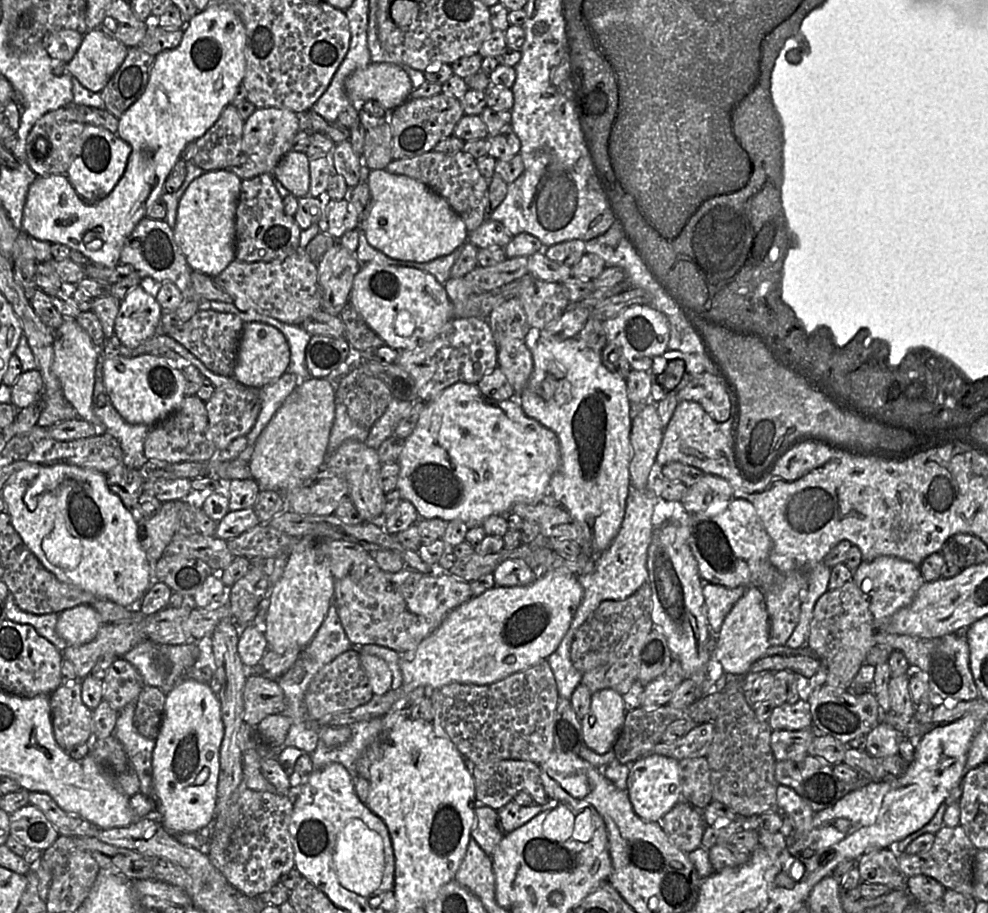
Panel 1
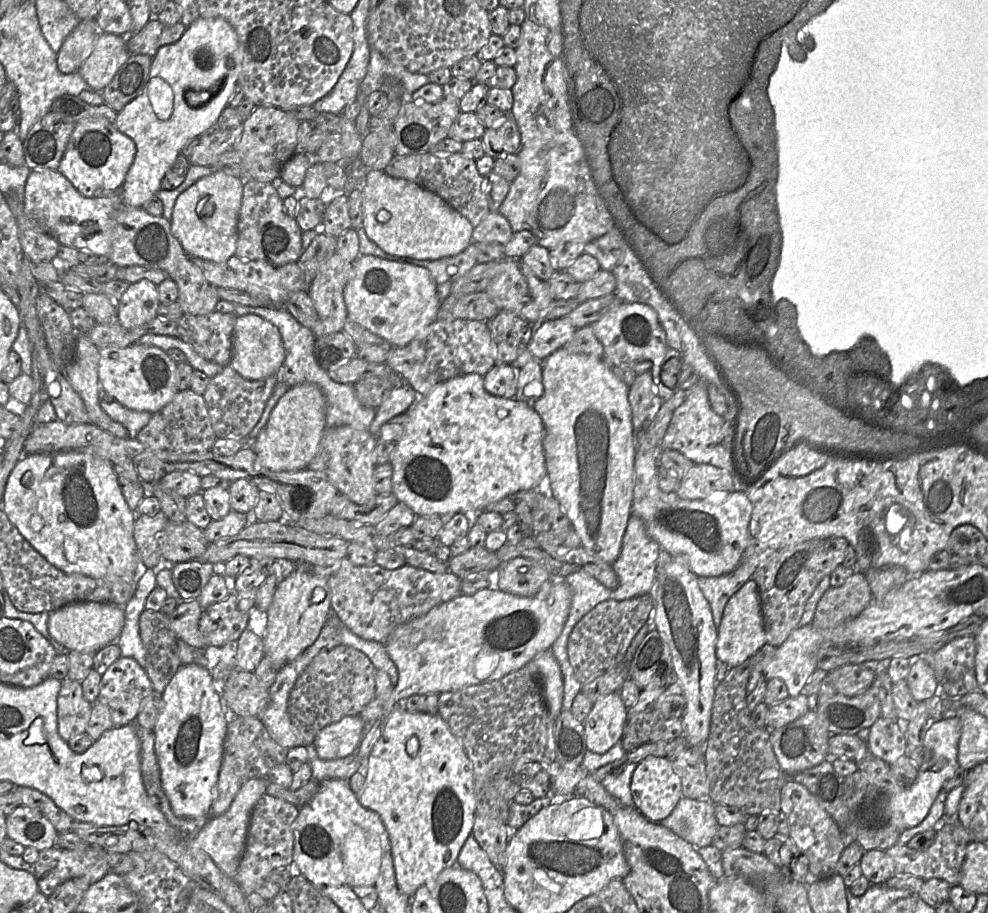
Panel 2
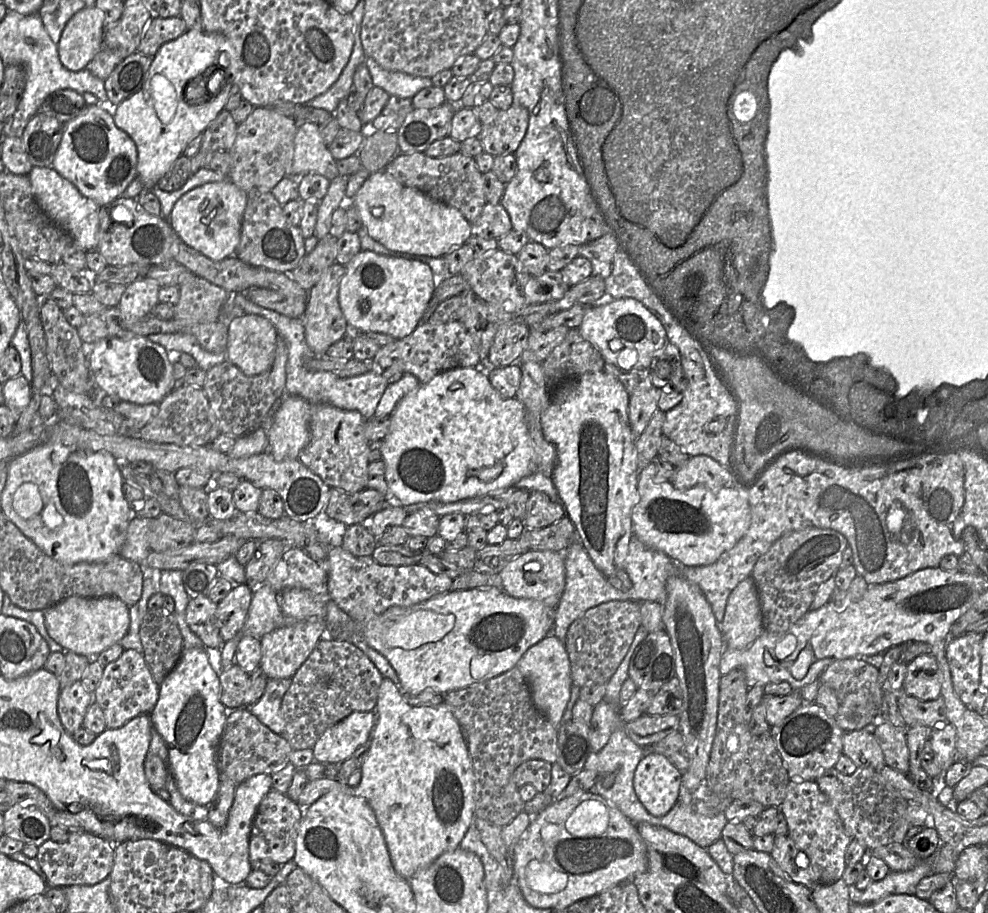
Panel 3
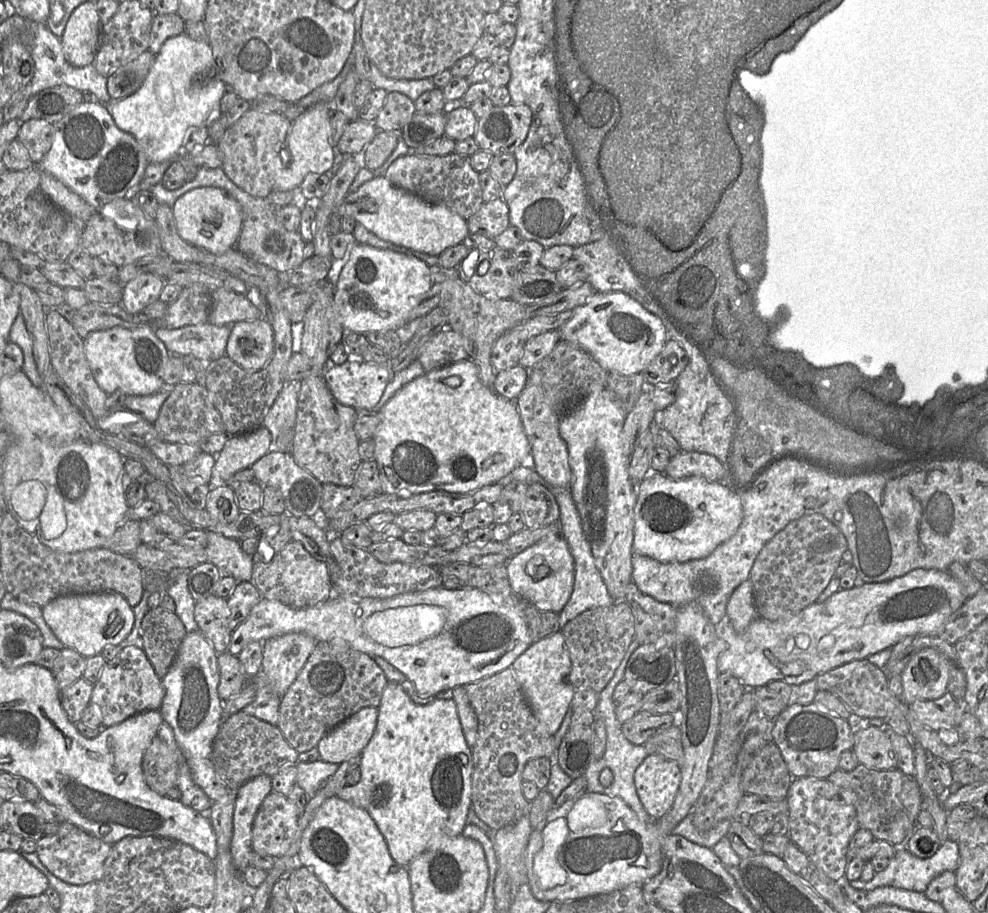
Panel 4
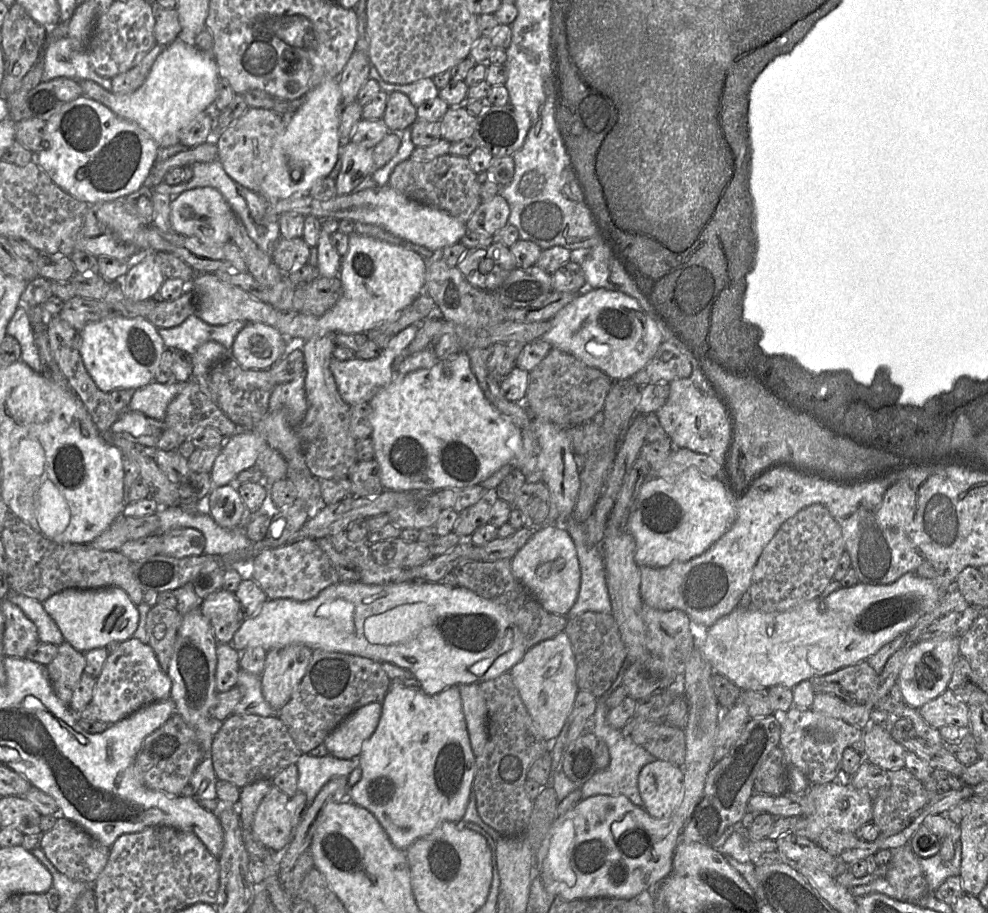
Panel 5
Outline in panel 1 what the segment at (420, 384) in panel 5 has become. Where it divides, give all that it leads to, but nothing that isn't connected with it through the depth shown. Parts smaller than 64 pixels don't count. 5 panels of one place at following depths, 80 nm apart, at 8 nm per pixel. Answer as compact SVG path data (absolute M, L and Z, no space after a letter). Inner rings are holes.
M458 382L446 388L439 397L422 412L413 433L405 439L405 446L398 458L400 472L396 489L401 498L408 500L416 508L420 519L441 518L446 522L461 520L470 525L481 523L494 514L507 514L511 507L517 503L538 503L549 492L550 480L559 468L559 444L556 435L539 422L525 415L516 399L496 401L485 397L476 384Z

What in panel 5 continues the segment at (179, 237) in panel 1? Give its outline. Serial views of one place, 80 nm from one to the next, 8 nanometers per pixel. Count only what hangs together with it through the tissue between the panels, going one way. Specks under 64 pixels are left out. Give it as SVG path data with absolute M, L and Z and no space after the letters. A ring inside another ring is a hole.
M197 187L184 191L171 201L170 223L176 233L196 237L205 244L220 244L230 241L229 224L233 213L229 203L217 189Z

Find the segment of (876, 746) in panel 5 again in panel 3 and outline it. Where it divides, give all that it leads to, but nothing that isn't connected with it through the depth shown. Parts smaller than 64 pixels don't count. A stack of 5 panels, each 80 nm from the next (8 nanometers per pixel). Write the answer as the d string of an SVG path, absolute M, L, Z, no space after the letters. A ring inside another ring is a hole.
M863 729L844 733L842 754L849 757L857 767L873 768L879 772L885 765L883 752L874 734Z

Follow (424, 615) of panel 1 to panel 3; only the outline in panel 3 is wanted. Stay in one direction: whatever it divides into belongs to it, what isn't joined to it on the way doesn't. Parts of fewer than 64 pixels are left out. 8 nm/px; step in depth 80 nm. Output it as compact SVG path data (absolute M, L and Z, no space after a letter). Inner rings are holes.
M342 546L331 547L326 560L330 600L357 624L370 621L394 606L412 606L451 591L453 579L435 574L421 564L381 565L372 556L357 557Z

